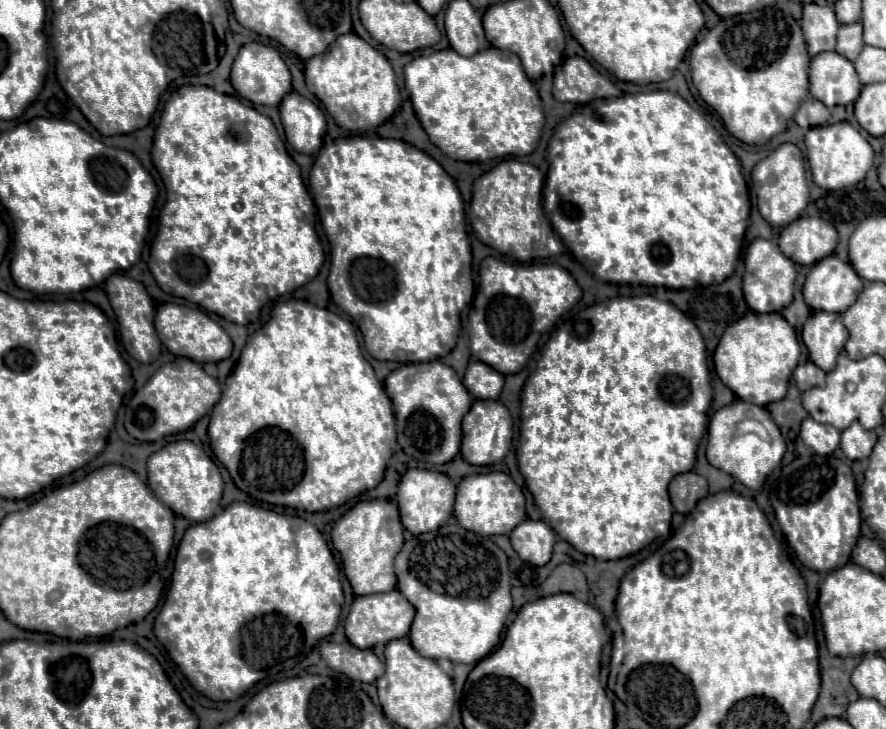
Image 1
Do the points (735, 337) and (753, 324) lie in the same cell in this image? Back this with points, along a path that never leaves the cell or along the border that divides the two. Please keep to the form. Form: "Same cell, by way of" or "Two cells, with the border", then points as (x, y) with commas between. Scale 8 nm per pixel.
Same cell, by way of (739, 330)

